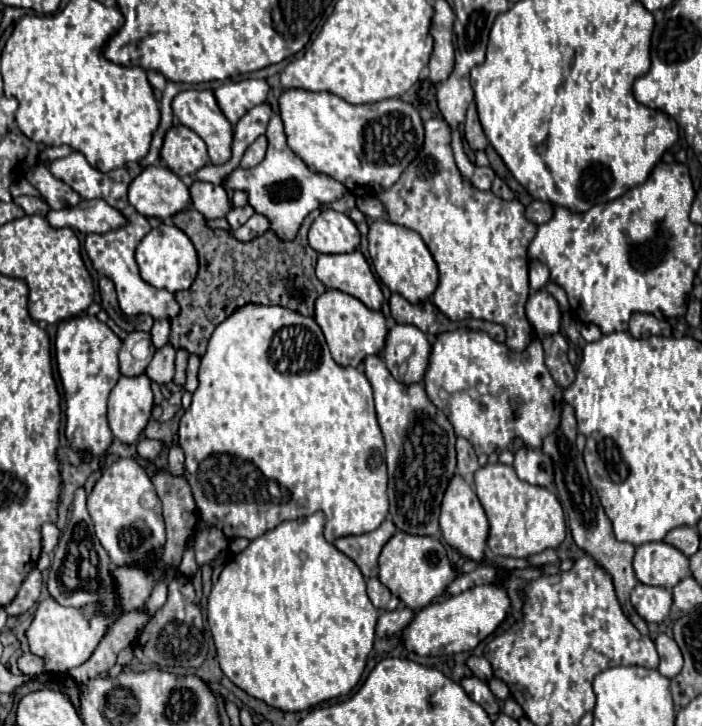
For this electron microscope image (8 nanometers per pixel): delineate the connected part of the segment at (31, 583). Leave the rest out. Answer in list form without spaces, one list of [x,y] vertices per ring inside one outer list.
[[[34,568],[22,582],[16,600],[12,600],[6,606],[7,614],[14,616],[27,612],[38,602],[40,594],[42,594],[42,574],[38,568]]]

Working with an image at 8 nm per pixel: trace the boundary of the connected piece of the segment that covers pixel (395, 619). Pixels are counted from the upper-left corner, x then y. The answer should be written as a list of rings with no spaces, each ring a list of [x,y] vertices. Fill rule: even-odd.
[[[398,608],[392,612],[380,612],[378,624],[376,624],[376,636],[384,638],[384,636],[394,636],[398,634],[402,628],[406,628],[406,624],[412,620],[414,612],[410,608]]]

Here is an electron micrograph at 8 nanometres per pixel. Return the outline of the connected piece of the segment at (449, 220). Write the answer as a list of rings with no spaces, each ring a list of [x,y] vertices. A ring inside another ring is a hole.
[[[428,120],[424,124],[424,146],[420,154],[404,168],[400,180],[388,190],[378,192],[386,216],[392,224],[400,224],[420,234],[432,258],[438,264],[440,284],[432,294],[432,302],[450,320],[488,320],[510,330],[510,350],[522,352],[532,340],[534,330],[526,318],[524,304],[528,300],[528,244],[536,236],[536,224],[526,220],[524,206],[518,200],[506,202],[492,192],[472,188],[458,172],[450,148],[450,126],[444,120]]]

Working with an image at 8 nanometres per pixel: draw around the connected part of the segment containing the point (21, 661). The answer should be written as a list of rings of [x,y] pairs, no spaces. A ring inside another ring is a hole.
[[[24,652],[20,658],[18,658],[18,668],[24,676],[38,676],[42,674],[46,668],[44,668],[44,660],[32,652]]]

